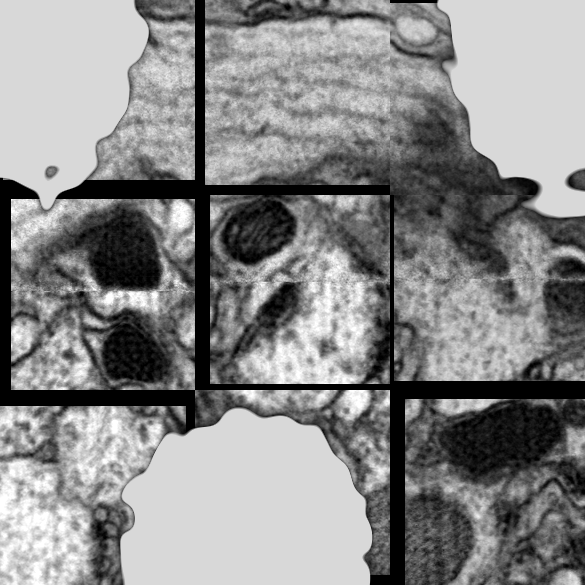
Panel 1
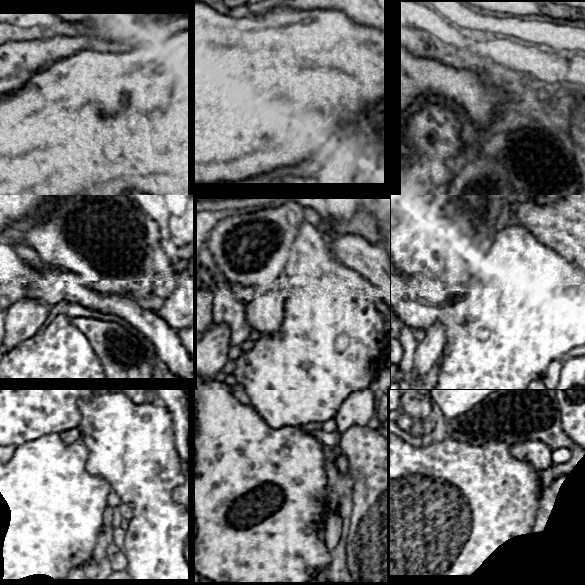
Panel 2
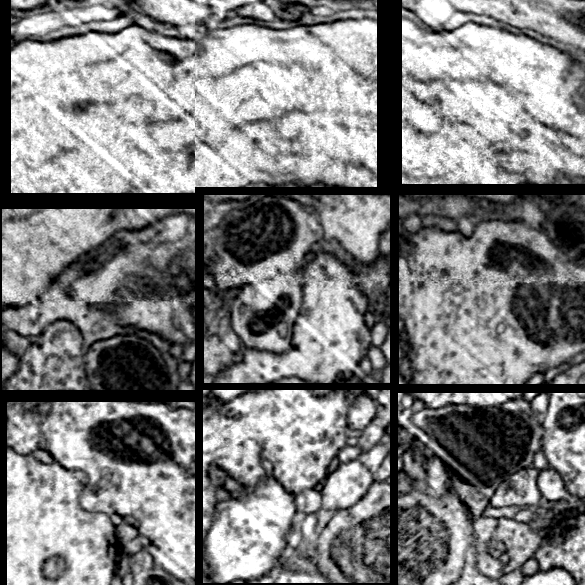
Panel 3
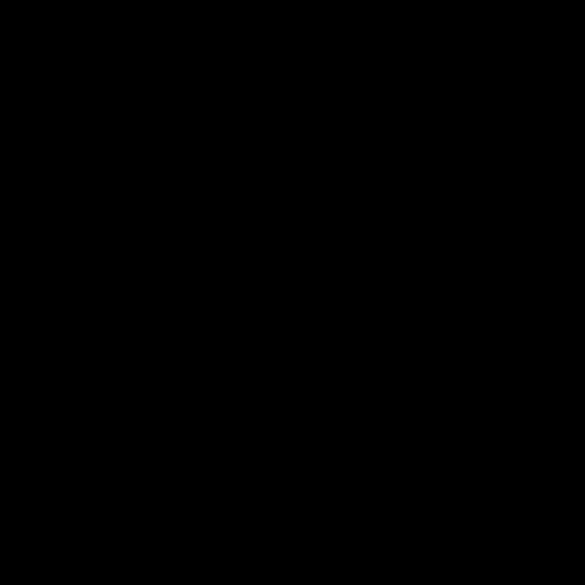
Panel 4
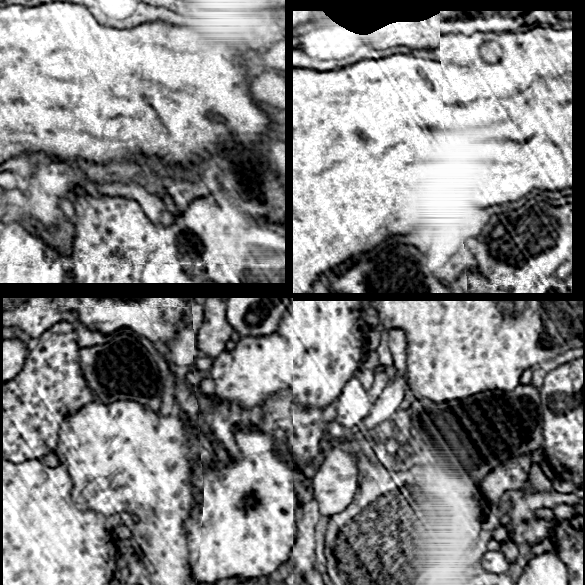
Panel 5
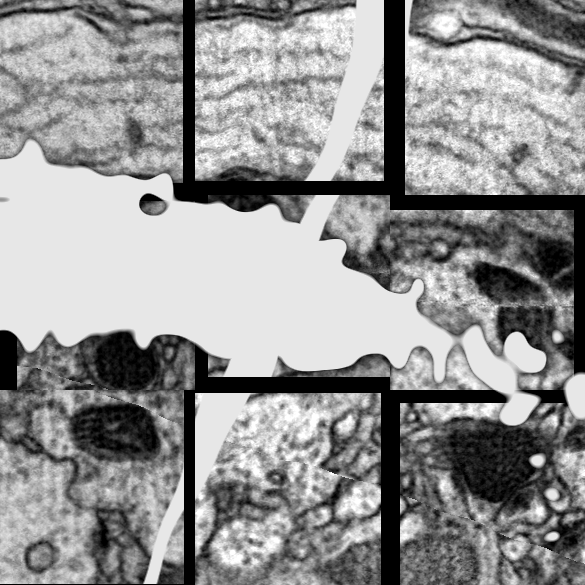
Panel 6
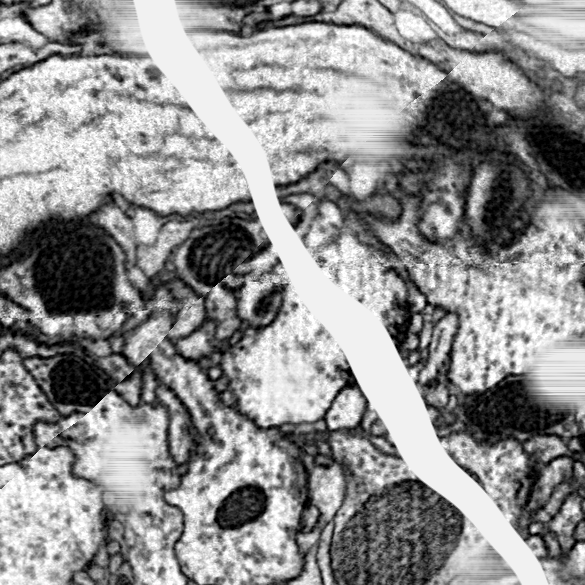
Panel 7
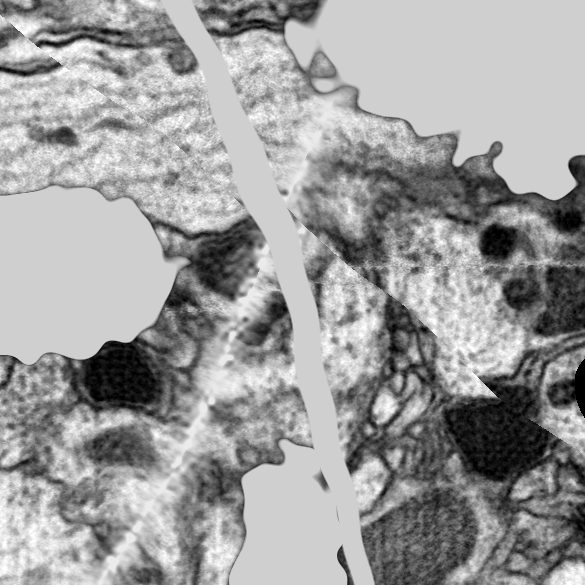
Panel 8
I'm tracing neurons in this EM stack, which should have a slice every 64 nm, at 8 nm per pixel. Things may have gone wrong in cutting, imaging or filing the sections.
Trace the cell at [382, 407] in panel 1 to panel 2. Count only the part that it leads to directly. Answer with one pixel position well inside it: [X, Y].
[429, 351]

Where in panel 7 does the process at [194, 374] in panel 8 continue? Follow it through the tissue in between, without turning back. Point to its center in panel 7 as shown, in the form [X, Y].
[223, 305]

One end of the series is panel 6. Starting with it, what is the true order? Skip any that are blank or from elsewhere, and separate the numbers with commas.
6, 3, 8, 5, 1, 7, 2

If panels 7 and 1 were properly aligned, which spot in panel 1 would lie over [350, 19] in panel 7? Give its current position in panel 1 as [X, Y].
[353, 9]

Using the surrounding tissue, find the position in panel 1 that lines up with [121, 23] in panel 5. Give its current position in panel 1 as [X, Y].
[421, 50]

